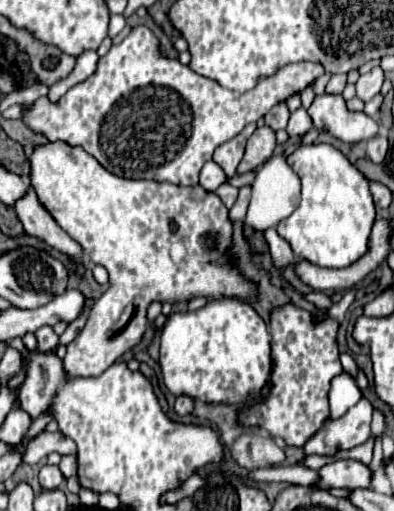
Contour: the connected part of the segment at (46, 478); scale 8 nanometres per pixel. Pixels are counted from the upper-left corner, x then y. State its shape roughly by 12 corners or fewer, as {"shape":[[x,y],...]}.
{"shape":[[44,465],[40,485],[56,489],[62,483],[62,473],[56,465]]}

